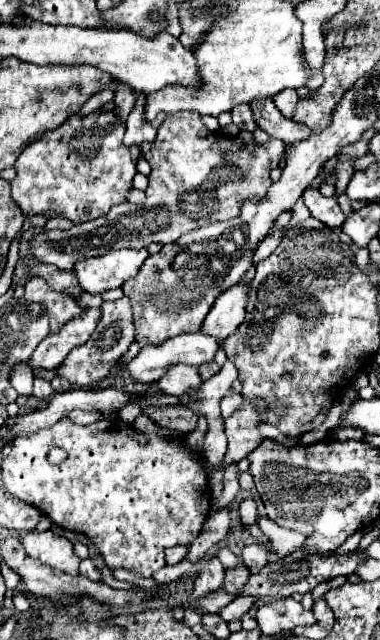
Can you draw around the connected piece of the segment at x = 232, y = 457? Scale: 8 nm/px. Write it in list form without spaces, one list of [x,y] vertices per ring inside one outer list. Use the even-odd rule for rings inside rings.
[[[246,401],[240,411],[236,411],[230,419],[226,419],[226,433],[230,439],[230,447],[220,463],[220,469],[226,469],[228,465],[238,463],[250,451],[254,451],[254,447],[258,447],[258,443],[262,441],[256,425],[260,421],[260,415],[252,407],[254,405],[252,403],[248,405]]]

